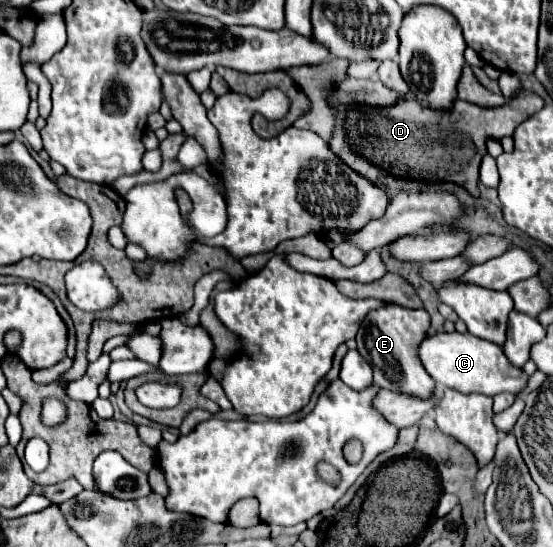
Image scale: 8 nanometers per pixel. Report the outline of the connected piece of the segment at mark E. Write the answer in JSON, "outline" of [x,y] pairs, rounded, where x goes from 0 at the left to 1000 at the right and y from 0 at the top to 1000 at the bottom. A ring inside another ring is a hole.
{"outline":[[[698,554],[694,561],[676,565],[658,580],[651,605],[644,612],[644,627],[651,649],[676,675],[676,700],[687,711],[705,711],[716,718],[734,718],[763,729],[788,722],[788,700],[778,686],[770,686],[752,649],[752,634],[767,620],[774,594],[778,580],[767,565],[734,565],[720,554]]]}

